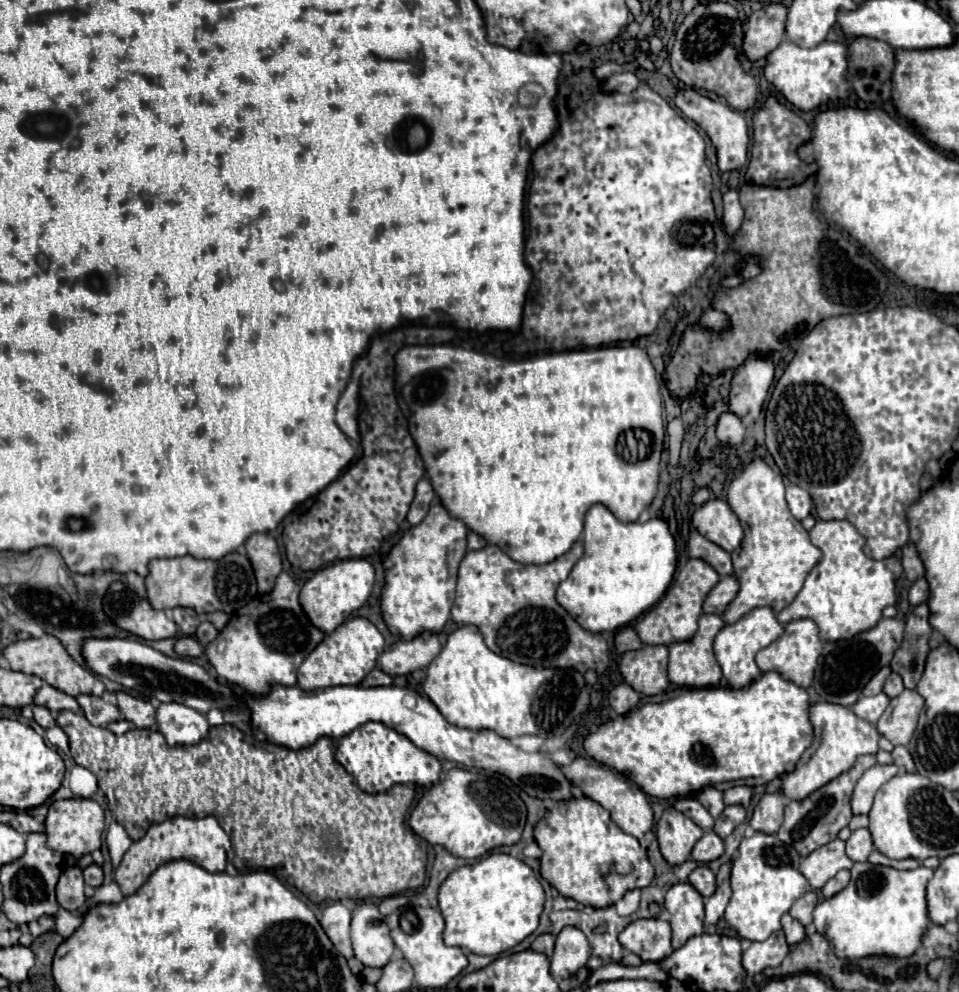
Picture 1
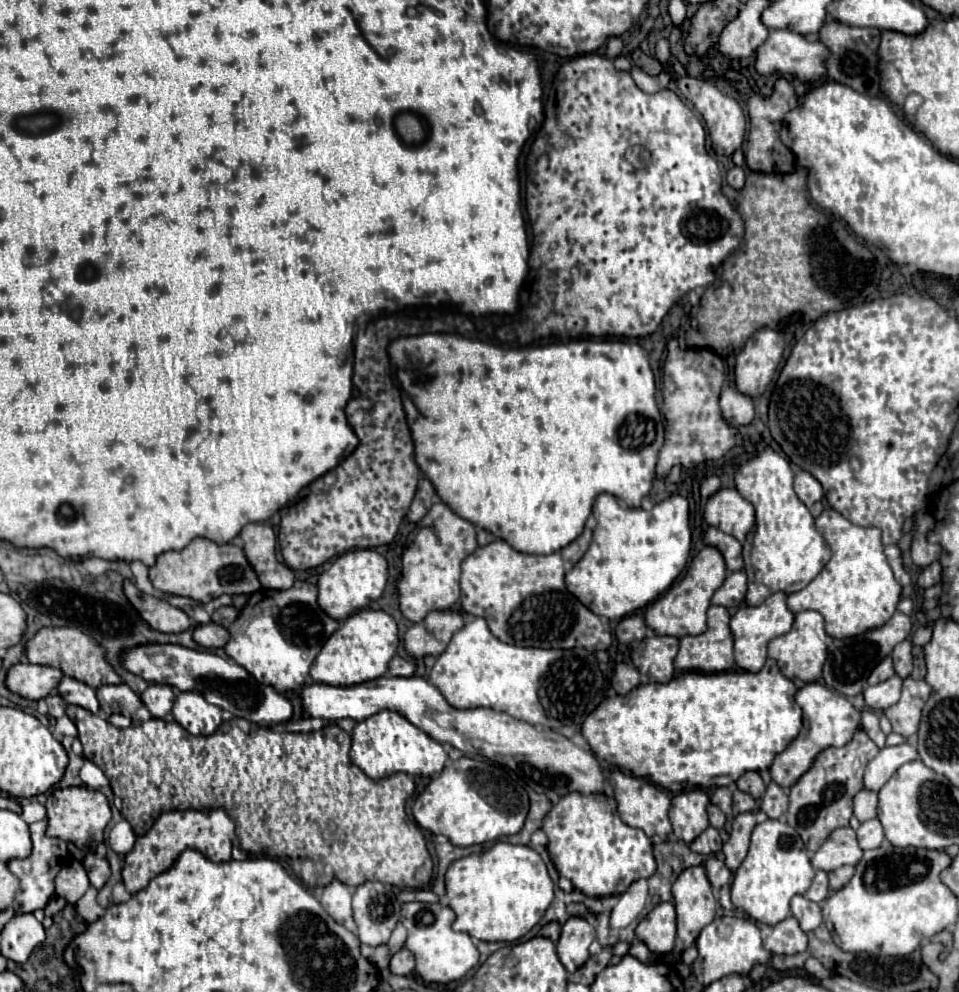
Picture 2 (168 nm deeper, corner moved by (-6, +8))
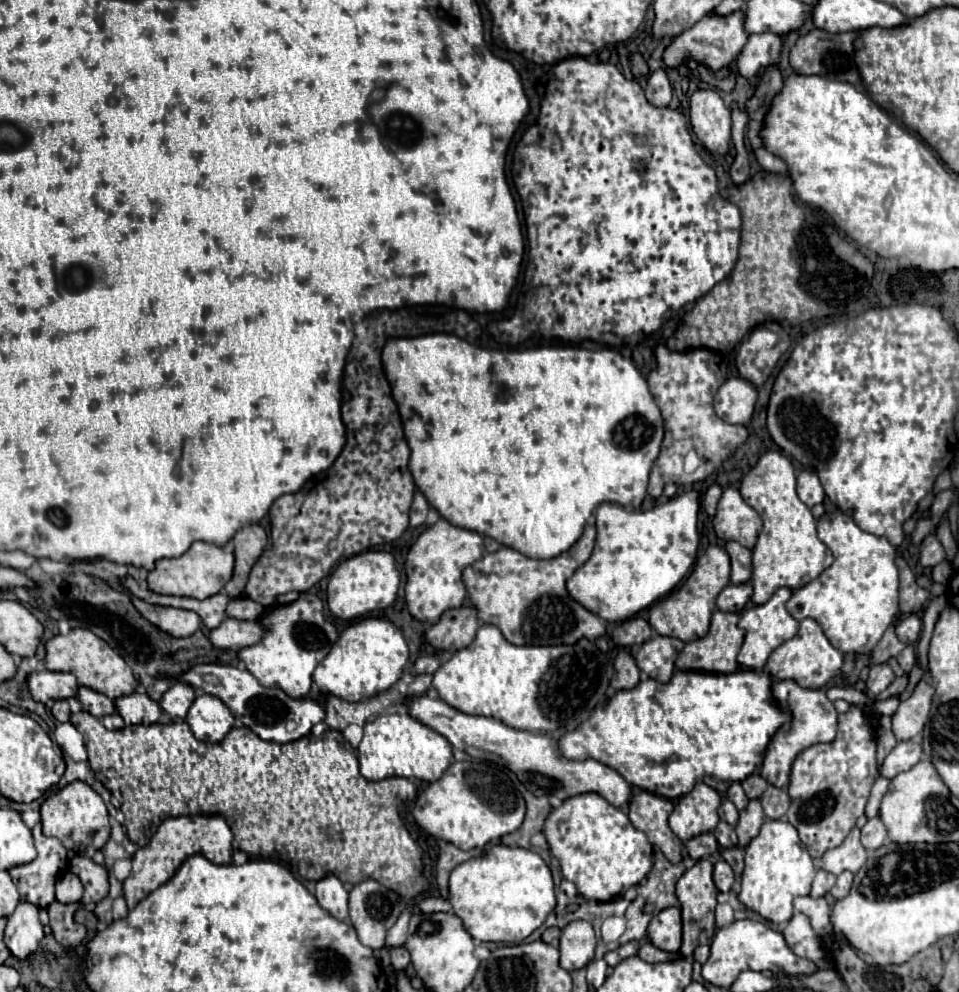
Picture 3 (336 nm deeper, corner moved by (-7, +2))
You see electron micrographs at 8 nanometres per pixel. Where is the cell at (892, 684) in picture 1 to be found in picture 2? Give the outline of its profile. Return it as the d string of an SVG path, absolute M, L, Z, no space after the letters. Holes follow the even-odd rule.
M902 641L900 645L894 647L892 651L892 659L894 659L894 671L898 677L906 679L912 673L912 653L910 653L912 645L910 641Z

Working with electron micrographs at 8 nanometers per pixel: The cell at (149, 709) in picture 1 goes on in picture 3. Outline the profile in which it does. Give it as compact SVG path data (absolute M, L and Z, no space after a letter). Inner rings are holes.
M175 681L169 687L169 691L163 695L161 707L171 719L175 719L175 717L183 719L191 707L191 703L195 701L195 695L197 695L197 691L191 685L187 685L183 681Z

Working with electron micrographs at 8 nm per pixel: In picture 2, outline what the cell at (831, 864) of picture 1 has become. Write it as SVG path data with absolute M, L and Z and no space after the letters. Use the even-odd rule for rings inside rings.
M840 827L812 855L812 867L830 873L842 865L856 865L860 859L862 859L862 849L858 847L854 829Z

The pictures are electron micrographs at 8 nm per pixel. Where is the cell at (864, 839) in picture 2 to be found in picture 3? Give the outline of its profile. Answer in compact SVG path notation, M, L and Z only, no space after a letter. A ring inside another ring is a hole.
M873 817L865 823L865 827L861 829L861 843L865 845L865 849L873 851L877 847L881 847L887 839L887 829L883 825L883 821L879 817Z

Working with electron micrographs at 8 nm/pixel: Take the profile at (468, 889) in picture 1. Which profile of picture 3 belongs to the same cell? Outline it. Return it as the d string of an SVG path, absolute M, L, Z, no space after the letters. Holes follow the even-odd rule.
M493 845L485 855L469 859L451 871L449 903L477 943L521 943L555 909L555 883L551 869L535 851Z

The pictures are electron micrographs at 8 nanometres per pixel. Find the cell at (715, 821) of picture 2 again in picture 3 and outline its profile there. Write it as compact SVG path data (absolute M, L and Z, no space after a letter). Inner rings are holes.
M719 823L719 827L715 827L713 831L717 843L719 843L719 849L731 849L731 847L737 847L739 841L737 841L737 835L735 835L735 829L727 823Z

